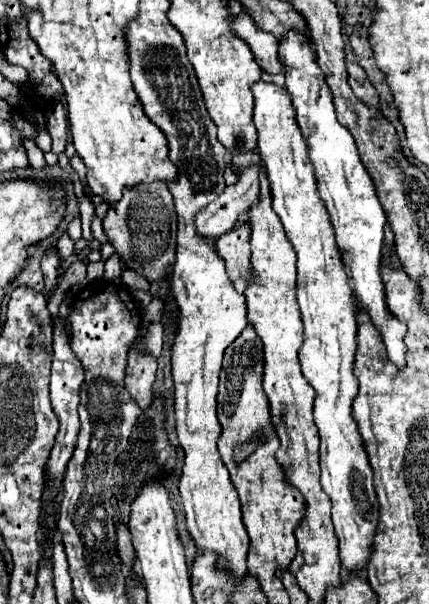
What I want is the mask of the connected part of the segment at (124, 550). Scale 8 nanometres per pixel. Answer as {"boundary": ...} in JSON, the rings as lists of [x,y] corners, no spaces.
{"boundary":[[[118,522],[116,528],[118,528],[118,532],[116,532],[116,536],[118,536],[118,554],[120,554],[120,558],[122,558],[128,566],[132,566],[132,564],[134,564],[134,556],[132,556],[130,532],[126,530],[126,526],[122,526],[122,522]]]}

